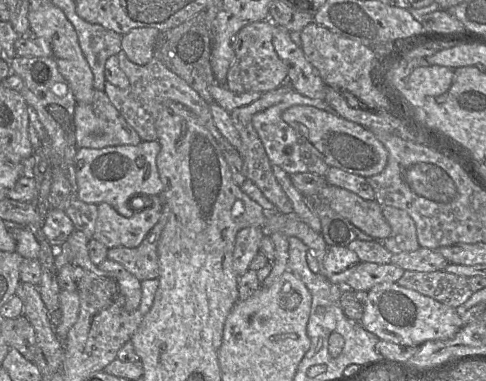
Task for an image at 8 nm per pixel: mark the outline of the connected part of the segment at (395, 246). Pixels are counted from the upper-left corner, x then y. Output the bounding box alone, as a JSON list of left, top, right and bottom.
[380,206,420,254]

